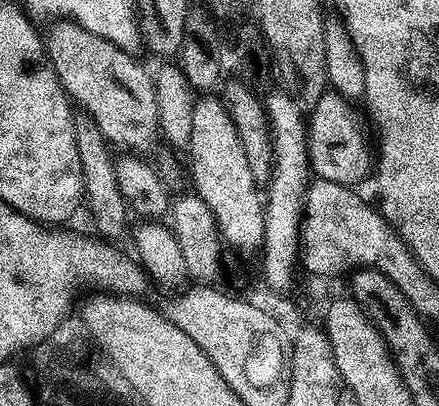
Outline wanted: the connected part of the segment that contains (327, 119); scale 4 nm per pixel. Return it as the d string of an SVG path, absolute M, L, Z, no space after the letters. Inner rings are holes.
M325 91L322 99L310 110L306 121L306 138L308 145L308 160L313 174L321 181L333 181L349 187L359 186L359 181L364 181L374 173L374 145L368 142L368 129L360 118L360 113L342 94L335 91Z

